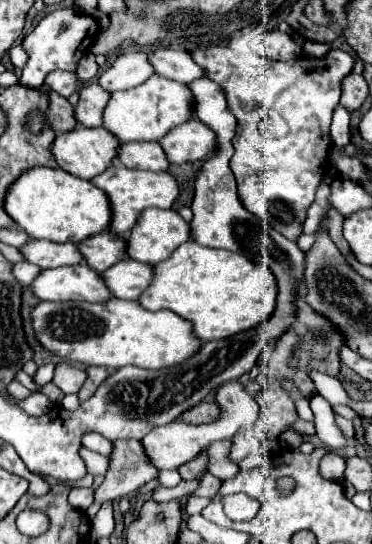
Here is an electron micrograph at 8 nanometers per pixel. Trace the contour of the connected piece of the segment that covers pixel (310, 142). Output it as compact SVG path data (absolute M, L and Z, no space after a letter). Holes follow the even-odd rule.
M211 45L205 49L195 49L193 59L205 69L205 77L219 83L229 101L229 109L237 117L237 135L233 137L235 153L231 157L231 171L237 179L239 199L245 209L257 217L265 217L275 231L291 241L303 231L303 221L307 209L315 201L315 191L329 165L331 149L331 115L341 99L341 81L353 71L355 57L345 49L331 49L323 57L297 57L291 61L271 61L259 55L239 55L229 47ZM265 123L265 131L259 125Z

